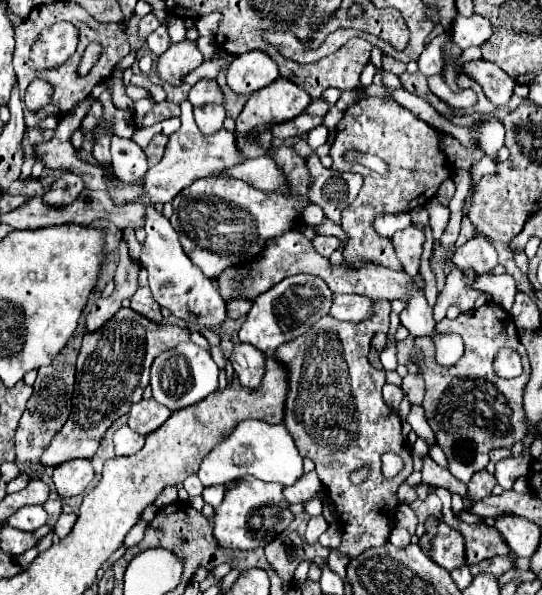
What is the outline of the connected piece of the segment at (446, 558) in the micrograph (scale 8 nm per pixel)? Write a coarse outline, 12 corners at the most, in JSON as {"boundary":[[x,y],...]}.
{"boundary":[[442,521],[432,561],[452,571],[466,565],[462,535]]}

